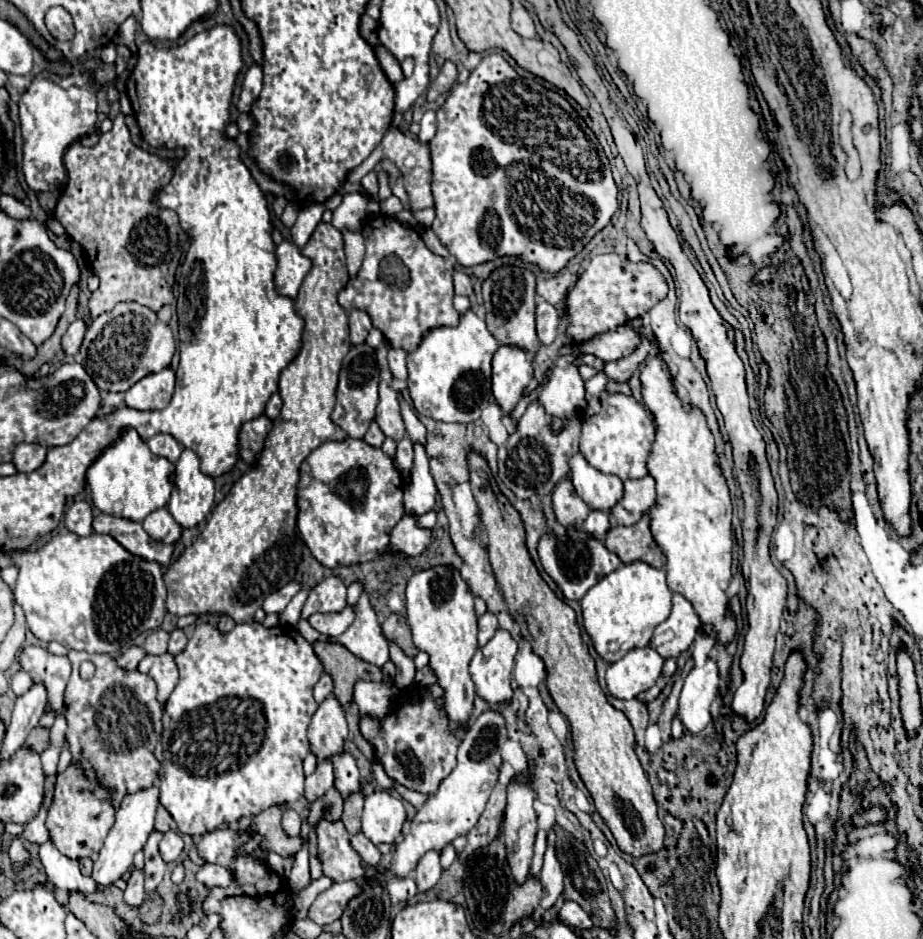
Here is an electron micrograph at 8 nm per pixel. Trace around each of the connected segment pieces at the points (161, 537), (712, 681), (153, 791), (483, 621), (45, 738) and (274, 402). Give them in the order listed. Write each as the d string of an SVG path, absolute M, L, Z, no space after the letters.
M165 507L155 509L153 513L149 513L145 517L143 529L155 541L161 541L161 543L177 543L181 539L181 531L183 531L183 527L173 519L173 515Z
M707 659L705 665L693 667L683 683L679 697L679 717L687 731L701 733L711 721L709 707L717 697L719 669L713 659Z
M147 787L135 793L127 793L121 801L121 807L117 809L117 819L115 825L111 827L105 845L99 853L99 859L93 865L93 879L105 887L109 887L115 879L119 879L131 865L133 865L133 855L143 849L149 833L155 829L155 815L157 815L157 807L159 807L159 789Z
M483 613L479 617L479 647L483 647L497 631L497 617L493 613Z
M35 727L25 745L31 745L35 751L45 751L49 747L49 729Z
M275 393L275 395L271 395L271 399L267 401L265 415L267 415L269 419L275 419L275 417L279 415L279 411L281 411L281 397L279 397L279 393Z

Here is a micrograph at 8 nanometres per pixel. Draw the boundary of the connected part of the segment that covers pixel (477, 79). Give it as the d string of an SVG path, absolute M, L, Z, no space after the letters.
M497 53L485 55L481 59L481 63L477 65L477 69L471 71L469 79L465 83L459 83L449 93L447 101L437 111L437 135L429 141L429 149L431 149L431 161L433 161L433 185L431 187L433 187L435 211L437 211L431 229L435 231L439 241L449 249L449 253L457 259L457 263L463 267L473 267L473 265L479 265L479 263L485 263L485 261L491 261L491 259L503 257L503 255L517 255L527 263L539 265L539 269L543 269L547 273L557 273L559 269L563 269L567 265L567 261L573 255L577 255L585 247L585 243L597 231L601 231L609 223L611 215L619 207L617 187L611 177L611 169L605 159L605 153L601 151L601 147L591 131L589 131L589 137L585 135L585 131L581 129L577 111L559 93L545 89L541 83L537 83L533 79L519 77L517 71Z

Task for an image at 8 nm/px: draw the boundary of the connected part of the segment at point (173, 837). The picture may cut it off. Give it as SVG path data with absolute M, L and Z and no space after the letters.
M167 831L159 843L159 851L161 851L161 857L171 863L171 861L177 861L181 851L183 851L183 839L179 833L175 831Z

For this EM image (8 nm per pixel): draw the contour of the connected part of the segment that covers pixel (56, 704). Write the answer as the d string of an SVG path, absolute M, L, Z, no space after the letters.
M41 646L26 647L20 653L21 669L27 671L35 683L45 683L49 691L49 707L59 713L63 705L63 691L71 673L67 657L47 653Z

